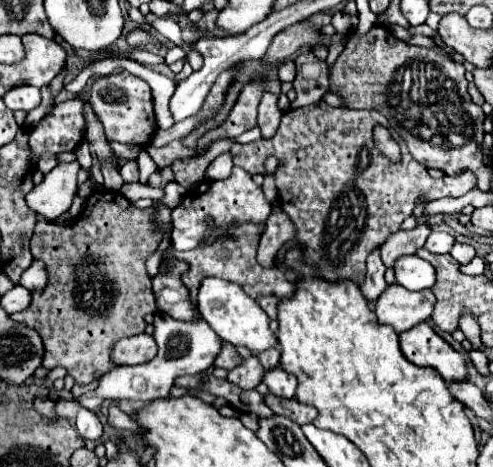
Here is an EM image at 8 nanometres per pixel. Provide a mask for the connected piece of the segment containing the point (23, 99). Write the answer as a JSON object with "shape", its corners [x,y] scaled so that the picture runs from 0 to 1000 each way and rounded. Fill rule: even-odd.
{"shape":[[[34,184],[34,188],[26,188],[26,193],[18,193],[10,201],[6,218],[26,240],[30,236],[59,240],[59,236],[67,236],[67,231],[75,231],[83,223],[83,197],[71,184]]]}

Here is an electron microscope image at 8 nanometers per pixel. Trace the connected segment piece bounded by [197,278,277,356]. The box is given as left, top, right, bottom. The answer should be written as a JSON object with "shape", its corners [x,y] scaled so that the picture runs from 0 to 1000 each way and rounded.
{"shape":[[[416,595],[408,617],[404,617],[404,638],[400,638],[404,672],[408,681],[465,737],[473,741],[497,741],[509,749],[513,762],[521,762],[533,749],[558,745],[562,741],[562,719],[546,702],[546,681],[529,664],[513,638],[505,638],[481,608],[444,600],[444,595]]]}

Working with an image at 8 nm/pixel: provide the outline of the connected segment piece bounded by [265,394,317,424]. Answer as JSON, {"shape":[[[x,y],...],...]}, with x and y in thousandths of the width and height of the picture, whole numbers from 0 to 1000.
{"shape":[[[542,844],[538,861],[558,887],[582,891],[602,908],[627,908],[627,904],[635,904],[643,895],[643,878],[635,869],[611,865],[602,857],[574,857],[574,852],[562,852],[554,844]]]}

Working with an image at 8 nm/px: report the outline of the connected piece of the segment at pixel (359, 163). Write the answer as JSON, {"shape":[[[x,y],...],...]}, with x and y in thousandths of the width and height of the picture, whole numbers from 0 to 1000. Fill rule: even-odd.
{"shape":[[[655,214],[578,240],[570,253],[570,270],[562,287],[550,300],[517,300],[509,308],[473,308],[469,313],[469,334],[473,351],[509,368],[509,373],[538,373],[533,347],[542,334],[558,334],[570,355],[562,360],[558,394],[566,407],[570,424],[570,445],[586,458],[586,467],[598,480],[598,505],[594,514],[578,518],[562,544],[558,544],[558,570],[578,574],[574,552],[578,540],[590,531],[611,527],[615,535],[615,561],[627,565],[639,578],[643,595],[659,595],[663,604],[684,604],[684,600],[712,600],[724,612],[740,600],[740,557],[753,544],[753,535],[769,531],[797,497],[809,493],[813,475],[834,463],[838,445],[846,441],[850,428],[874,433],[890,424],[931,424],[947,415],[963,398],[963,377],[951,368],[935,368],[927,381],[899,377],[895,385],[878,385],[866,373],[866,360],[854,355],[826,321],[822,304],[809,296],[813,308],[813,343],[793,347],[781,338],[765,317],[757,300],[757,274],[773,266],[789,274],[789,257],[769,244],[765,236],[708,236],[708,231],[675,231],[663,227]]]}

